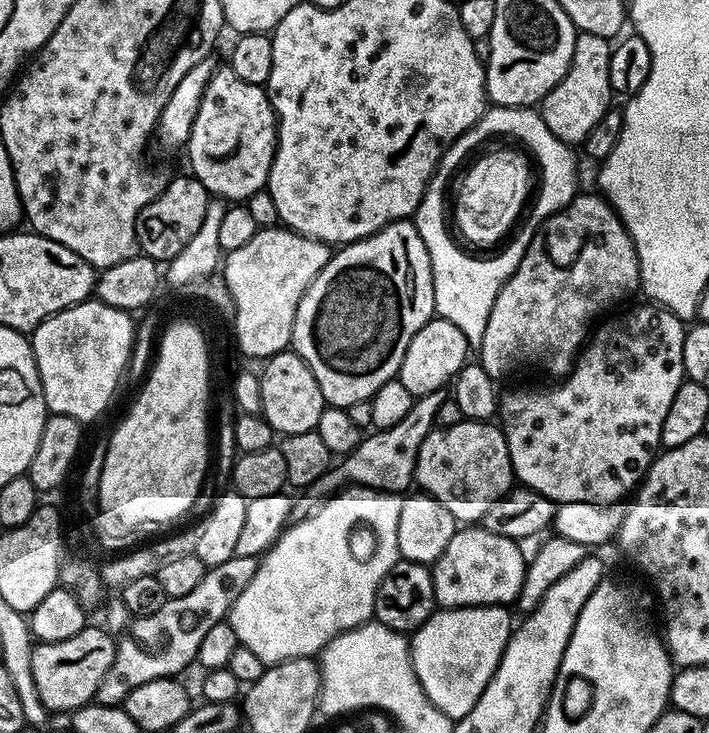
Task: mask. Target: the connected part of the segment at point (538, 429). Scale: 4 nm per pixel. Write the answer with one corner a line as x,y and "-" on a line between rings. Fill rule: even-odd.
644,302
641,308
632,308
625,316
620,316
617,320
610,321
609,324
603,324
601,323
591,333
590,339
581,348
579,356
576,357
576,363
572,365
571,372
559,382
552,382
549,388
520,388
517,392
506,393
505,396
503,393
498,400
498,416
499,419
504,419
502,431
510,450
515,479
523,487
541,492
546,498
560,504
566,502
614,504
623,501
625,499
623,496
626,495
625,497
627,497
644,479
644,473
647,472
657,455
658,449
661,447
662,418
666,418
666,410
670,410
670,402
674,402
674,394
678,394
678,386
684,383
686,379
684,359
682,358
686,324
668,308
659,307
651,302

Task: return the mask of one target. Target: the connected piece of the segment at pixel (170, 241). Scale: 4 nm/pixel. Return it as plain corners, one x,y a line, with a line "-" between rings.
191,174
185,176
176,176
167,181
163,190
156,195
142,210
136,219
136,242
139,251
145,256
149,256
157,262
172,261
176,255
180,254
183,249
190,243
190,238
198,233
201,229
202,220
206,217
206,208
210,199
210,193
202,182
198,182
196,177

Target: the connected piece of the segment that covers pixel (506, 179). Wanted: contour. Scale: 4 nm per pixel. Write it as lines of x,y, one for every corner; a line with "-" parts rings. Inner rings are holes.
508,148
488,152
465,174
460,193
456,196
454,218
460,232
466,234
472,244
491,246
505,239
517,223
516,215
523,210
524,199
528,196
529,157
520,152
511,152

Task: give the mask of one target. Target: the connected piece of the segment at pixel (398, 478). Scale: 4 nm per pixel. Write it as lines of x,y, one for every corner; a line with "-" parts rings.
443,391
417,396
410,406
410,414
406,414
406,418
402,418
402,422
398,422
398,426
369,431
361,439
356,449
341,459
344,460
341,464
339,461
335,466
329,468
326,474
322,474
322,478
318,478
318,482
314,482
308,487
307,494
301,495
304,496
301,500
297,499
293,503
292,520
305,520
313,512
318,500
312,496
327,498
341,491
345,485
373,488
376,492
407,493
411,489
408,487
413,487
416,478
418,450
432,429
437,427
438,406
442,406
444,399
446,396

